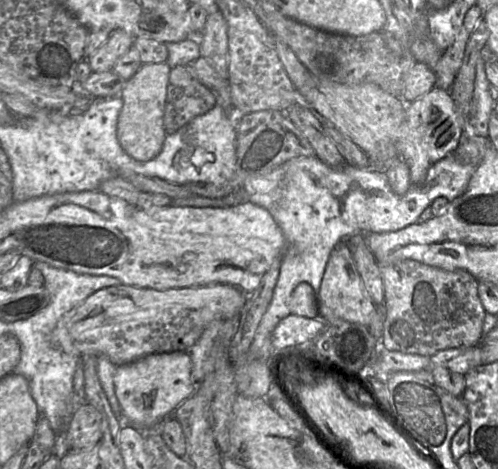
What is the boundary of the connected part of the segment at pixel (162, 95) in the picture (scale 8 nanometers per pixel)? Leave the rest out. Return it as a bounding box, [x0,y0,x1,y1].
[117,62,170,161]

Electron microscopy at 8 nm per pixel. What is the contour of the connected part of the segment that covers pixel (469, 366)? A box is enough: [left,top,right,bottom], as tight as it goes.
[430,342,482,374]

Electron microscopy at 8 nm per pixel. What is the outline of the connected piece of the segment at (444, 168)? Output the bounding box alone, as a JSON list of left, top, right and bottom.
[242,155,476,361]

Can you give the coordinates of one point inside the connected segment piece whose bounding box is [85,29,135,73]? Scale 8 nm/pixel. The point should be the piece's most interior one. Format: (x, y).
(102, 60)

